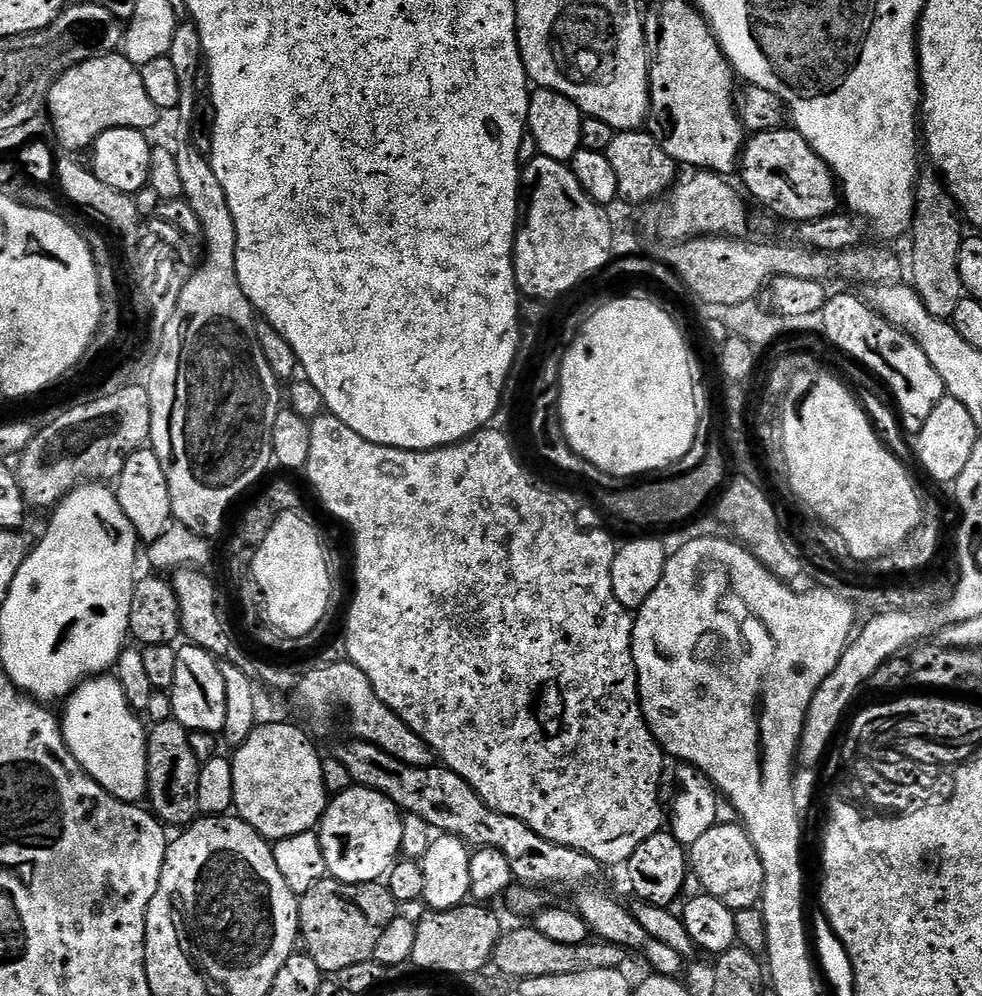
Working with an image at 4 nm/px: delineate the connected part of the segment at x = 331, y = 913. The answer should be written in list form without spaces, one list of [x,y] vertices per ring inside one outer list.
[[[325,878],[318,882],[318,886],[313,886],[311,890],[306,890],[306,894],[299,897],[300,901],[300,935],[303,951],[314,962],[318,962],[320,971],[325,974],[339,974],[346,970],[346,966],[355,966],[357,962],[366,962],[372,959],[374,946],[378,946],[378,938],[382,938],[382,933],[386,931],[386,926],[394,922],[398,915],[398,905],[394,894],[390,894],[387,883],[377,882],[375,884],[351,884]]]

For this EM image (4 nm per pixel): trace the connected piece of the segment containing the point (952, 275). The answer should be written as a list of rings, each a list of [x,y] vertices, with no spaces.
[[[921,175],[916,181],[916,209],[912,219],[912,277],[910,283],[916,289],[922,306],[934,314],[934,318],[951,320],[958,302],[966,299],[962,286],[962,274],[958,274],[958,250],[962,239],[962,216],[953,199],[942,187],[939,175]]]

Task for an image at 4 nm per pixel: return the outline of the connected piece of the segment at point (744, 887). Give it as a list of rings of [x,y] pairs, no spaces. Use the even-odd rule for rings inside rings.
[[[716,823],[690,847],[690,872],[709,896],[726,902],[733,912],[757,907],[764,898],[762,858],[748,837],[747,828],[739,823]]]

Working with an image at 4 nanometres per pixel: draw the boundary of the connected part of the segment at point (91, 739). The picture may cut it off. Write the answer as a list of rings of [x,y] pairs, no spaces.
[[[101,674],[85,680],[68,695],[62,707],[64,741],[82,770],[114,798],[127,804],[140,804],[148,794],[148,733],[145,721],[126,702],[126,694],[122,694],[115,675]]]

